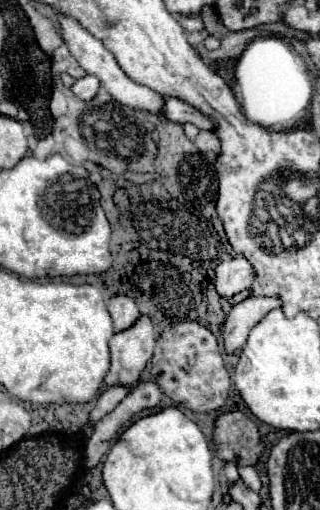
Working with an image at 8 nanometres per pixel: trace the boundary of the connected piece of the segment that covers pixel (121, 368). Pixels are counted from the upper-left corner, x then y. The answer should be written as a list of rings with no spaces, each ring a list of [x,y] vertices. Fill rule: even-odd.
[[[141,315],[141,319],[121,331],[115,333],[109,341],[111,349],[111,367],[105,375],[103,385],[133,385],[139,381],[141,371],[153,357],[155,349],[155,329],[149,317]]]

